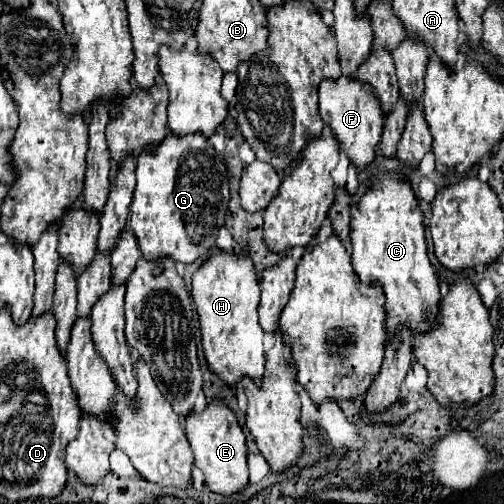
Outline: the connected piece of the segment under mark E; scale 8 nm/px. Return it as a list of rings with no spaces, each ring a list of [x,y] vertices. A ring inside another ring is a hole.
[[[210,401],[202,415],[194,411],[186,417],[186,437],[194,453],[196,467],[204,473],[206,487],[218,495],[234,495],[248,485],[248,465],[246,465],[246,441],[242,427],[238,425],[234,413],[222,401]]]

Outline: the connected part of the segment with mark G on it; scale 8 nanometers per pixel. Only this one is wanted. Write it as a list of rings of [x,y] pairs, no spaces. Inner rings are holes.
[[[168,133],[168,137],[156,147],[154,153],[142,153],[136,165],[136,189],[134,201],[130,205],[130,231],[138,241],[142,257],[156,265],[154,275],[162,273],[162,259],[172,259],[176,263],[188,265],[196,259],[208,257],[216,247],[216,231],[224,225],[228,201],[228,171],[204,135],[196,133],[188,137],[176,137]]]

